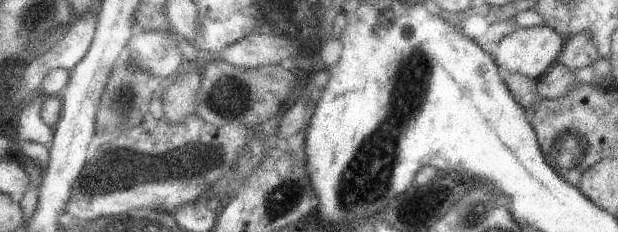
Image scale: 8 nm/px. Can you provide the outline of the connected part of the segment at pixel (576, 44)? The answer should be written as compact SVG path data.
M579 33L564 42L555 63L575 71L593 64L598 58L594 39L587 33Z

